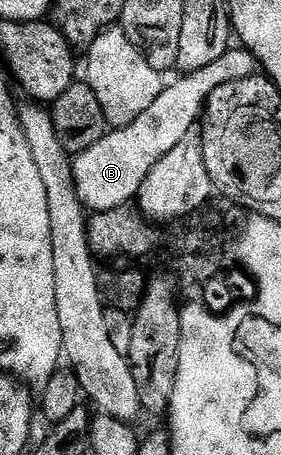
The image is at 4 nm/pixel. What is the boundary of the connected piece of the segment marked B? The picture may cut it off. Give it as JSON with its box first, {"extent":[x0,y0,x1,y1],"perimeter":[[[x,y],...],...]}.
{"extent":[72,47,258,213],"perimeter":[[[244,47],[236,48],[226,48],[225,53],[215,59],[215,63],[207,63],[207,67],[199,71],[178,76],[178,81],[170,85],[168,82],[155,103],[151,103],[151,107],[147,107],[139,119],[129,125],[110,128],[105,137],[99,139],[99,143],[72,158],[73,186],[86,210],[98,213],[128,206],[141,189],[147,171],[151,171],[151,167],[155,167],[155,163],[167,155],[171,147],[186,140],[192,134],[189,133],[192,129],[194,132],[211,91],[223,83],[247,79],[258,72],[256,59]]]}

